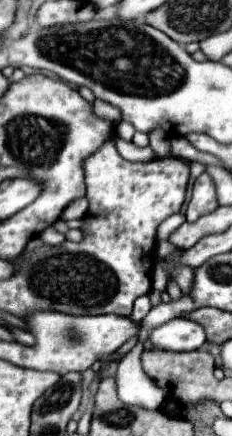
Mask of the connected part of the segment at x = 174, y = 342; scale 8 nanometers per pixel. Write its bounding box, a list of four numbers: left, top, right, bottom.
[150,319,206,351]

